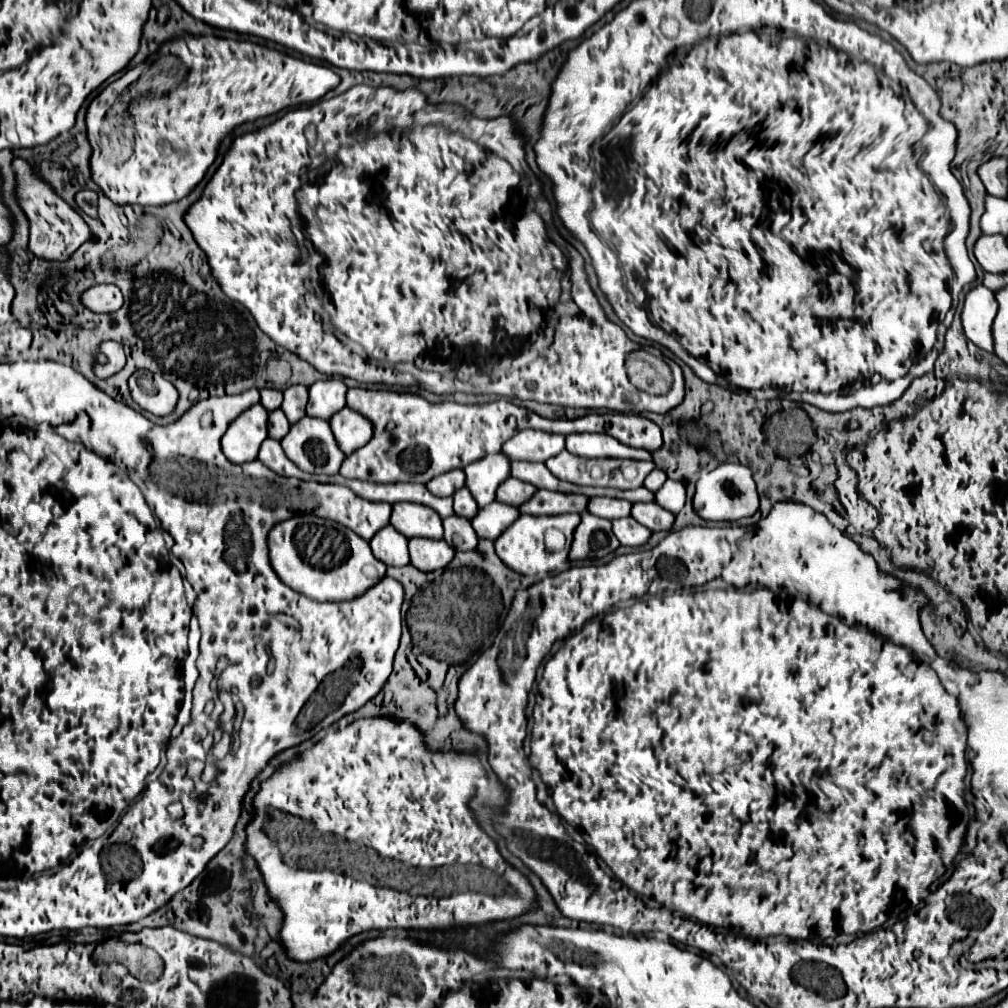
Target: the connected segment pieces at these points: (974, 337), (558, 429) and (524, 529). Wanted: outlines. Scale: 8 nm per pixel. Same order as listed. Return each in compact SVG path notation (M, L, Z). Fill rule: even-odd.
M979 285L971 289L965 297L965 307L961 313L963 333L969 341L973 341L979 349L993 353L993 337L991 323L997 313L997 301L987 287Z
M605 413L605 415L585 415L573 421L545 421L551 425L551 433L571 435L571 433L583 433L583 431L599 431L607 433L621 443L627 443L629 447L639 447L647 451L657 451L663 443L661 429L641 417L641 415L625 415L625 413Z
M565 513L565 515L541 515L541 517L533 517L533 515L519 515L519 519L507 527L507 531L503 531L497 539L495 539L495 553L499 555L499 559L511 567L515 573L519 575L529 575L529 577L541 577L549 571L555 571L557 567L561 567L567 561L567 553L573 541L573 531L579 525L579 515L577 513ZM547 529L559 529L563 535L567 535L567 545L563 551L549 551L545 549L543 543L543 535Z

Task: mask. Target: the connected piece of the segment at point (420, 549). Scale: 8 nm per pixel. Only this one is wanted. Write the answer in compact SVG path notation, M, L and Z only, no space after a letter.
M413 537L409 539L409 557L411 565L417 567L419 571L435 571L443 569L455 555L455 549L441 539L423 539L423 537Z

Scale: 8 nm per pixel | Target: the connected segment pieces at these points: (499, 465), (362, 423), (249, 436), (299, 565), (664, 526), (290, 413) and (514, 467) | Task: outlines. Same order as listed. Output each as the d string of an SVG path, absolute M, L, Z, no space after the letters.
M493 453L467 465L463 471L465 487L479 507L487 507L495 501L497 487L509 477L509 459L503 453Z
M349 407L335 413L329 423L337 439L337 445L345 455L351 455L359 447L367 445L373 437L373 423Z
M257 403L243 411L227 429L221 439L225 457L231 463L255 461L261 443L267 439L267 415L269 411Z
M311 513L277 523L269 535L269 561L277 577L297 593L315 601L349 601L385 577L385 565L375 559L365 539L351 529Z
M655 501L653 503L635 503L631 507L631 517L639 521L641 525L645 525L649 531L669 531L675 521L675 515L659 507Z
M293 385L293 387L287 387L283 391L285 399L283 399L283 413L287 415L289 423L297 423L299 419L305 417L305 407L307 407L307 387L305 385Z
M513 461L511 463L511 475L535 485L537 489L557 489L557 483L559 483L559 479L555 479L543 463Z

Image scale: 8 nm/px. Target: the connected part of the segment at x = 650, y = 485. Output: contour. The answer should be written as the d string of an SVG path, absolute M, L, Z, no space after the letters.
M653 469L653 471L645 477L643 487L647 487L647 489L649 489L649 491L653 491L653 493L657 493L657 491L659 491L659 487L665 483L665 479L667 479L667 475L665 475L661 469Z

